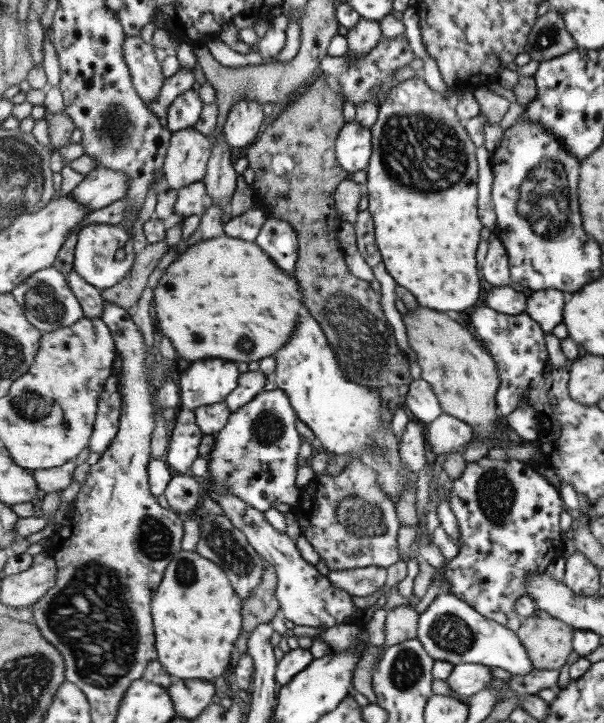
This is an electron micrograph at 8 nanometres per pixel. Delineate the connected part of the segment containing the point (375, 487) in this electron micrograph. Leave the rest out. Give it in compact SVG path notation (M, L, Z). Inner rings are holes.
M363 459L351 461L336 476L321 471L301 488L298 504L293 508L296 520L301 528L301 535L314 547L320 559L327 563L331 570L351 570L351 568L365 568L367 566L381 566L389 568L391 564L399 562L399 530L402 522L396 510L396 502L387 497L377 479L377 471L367 465Z

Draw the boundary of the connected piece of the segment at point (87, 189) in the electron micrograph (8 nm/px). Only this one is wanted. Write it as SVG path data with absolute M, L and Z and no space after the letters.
M107 166L95 167L72 192L73 198L91 212L111 206L129 193L129 176Z

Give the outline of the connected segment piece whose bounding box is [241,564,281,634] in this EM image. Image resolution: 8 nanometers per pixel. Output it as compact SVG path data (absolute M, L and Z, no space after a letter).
M269 564L257 589L244 598L244 630L241 633L251 634L259 624L270 623L275 615L280 614L280 602L276 595L278 576L275 567Z

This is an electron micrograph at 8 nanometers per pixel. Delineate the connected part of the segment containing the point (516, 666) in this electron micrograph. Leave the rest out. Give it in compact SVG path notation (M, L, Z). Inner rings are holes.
M442 591L419 616L418 638L436 660L456 665L467 663L498 666L511 674L526 675L535 670L527 647L513 629L486 617L455 593Z

